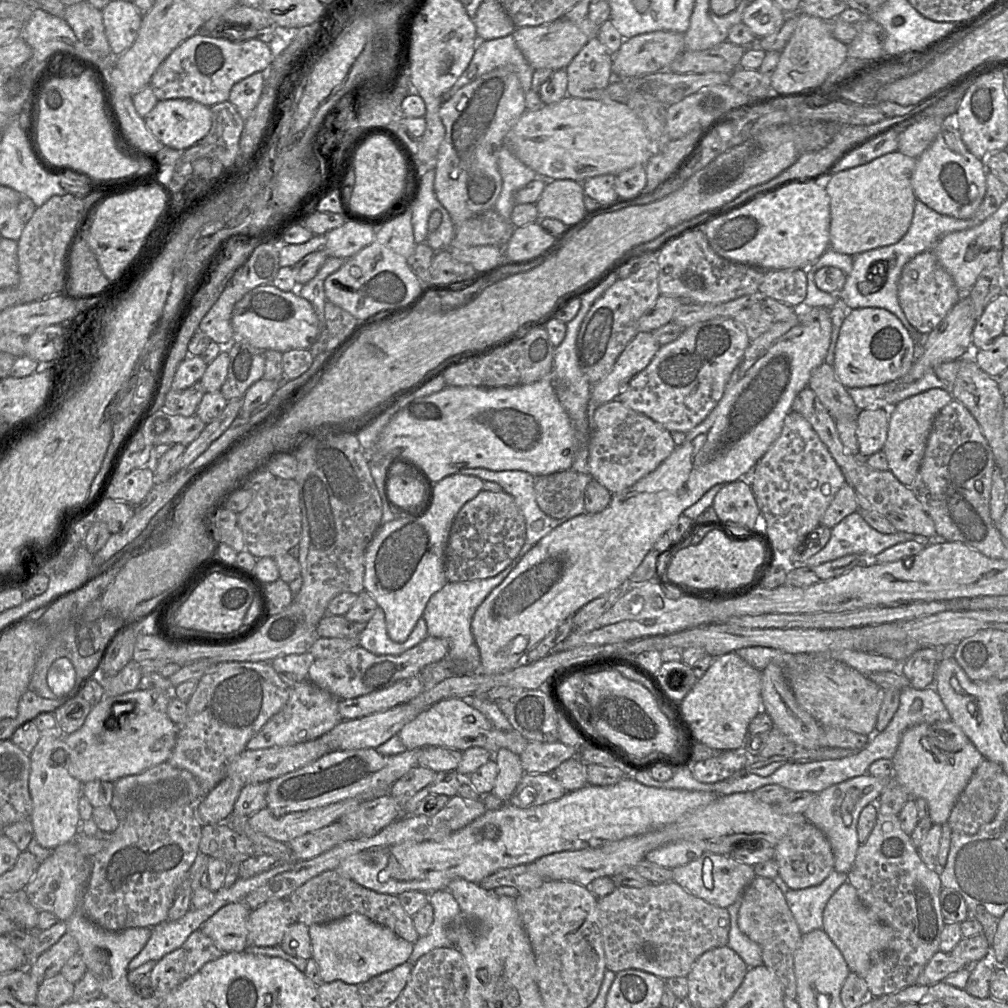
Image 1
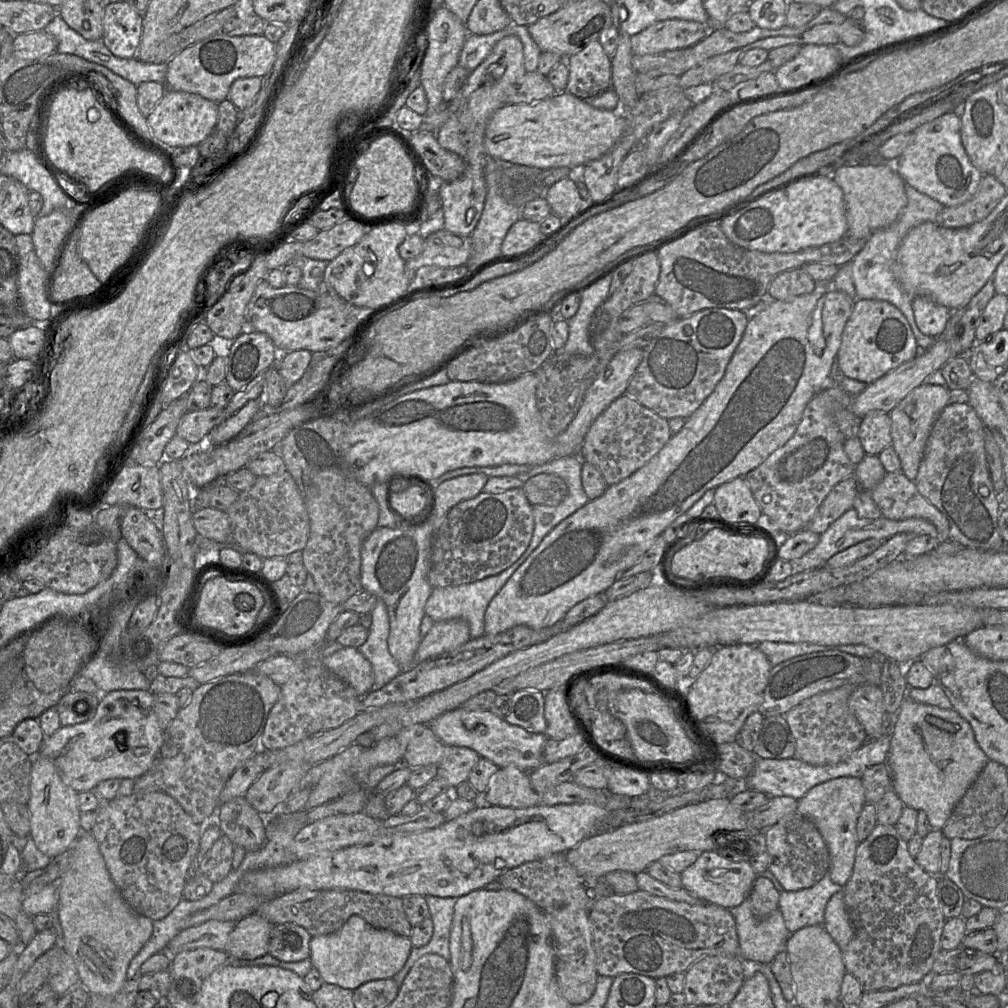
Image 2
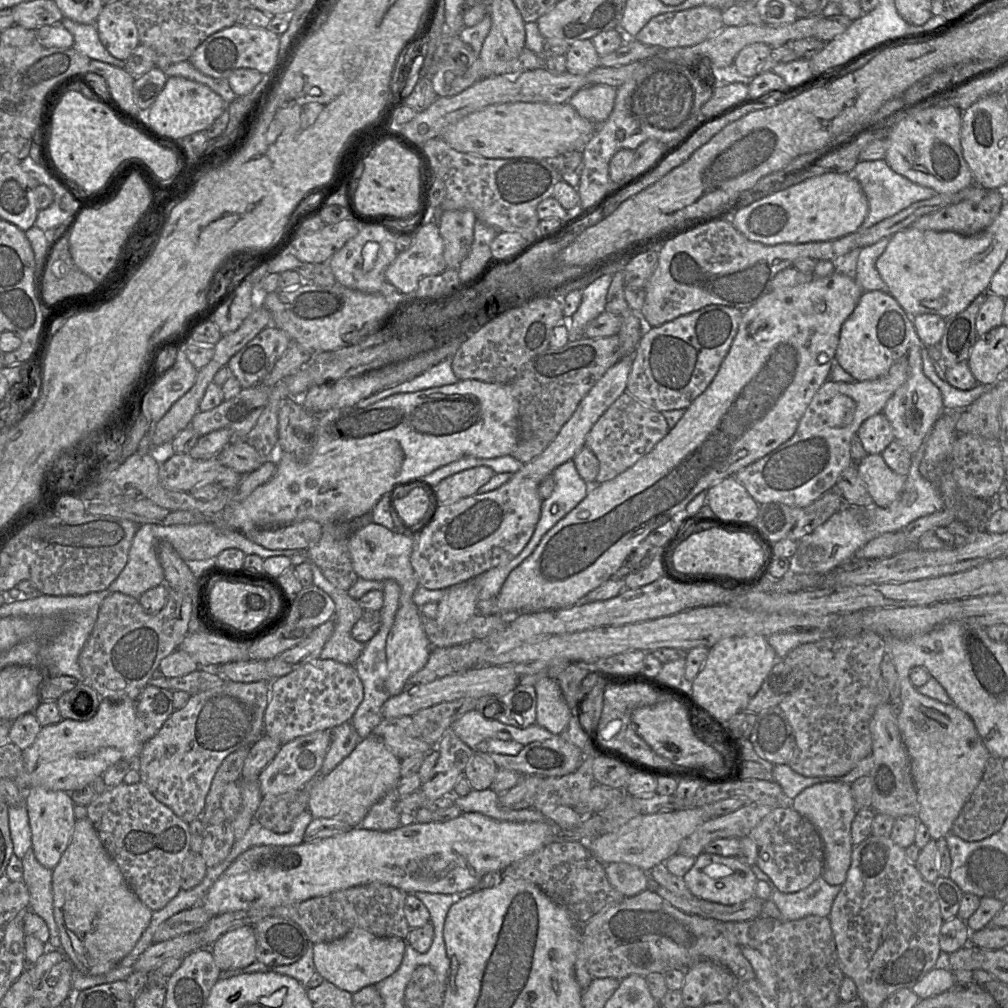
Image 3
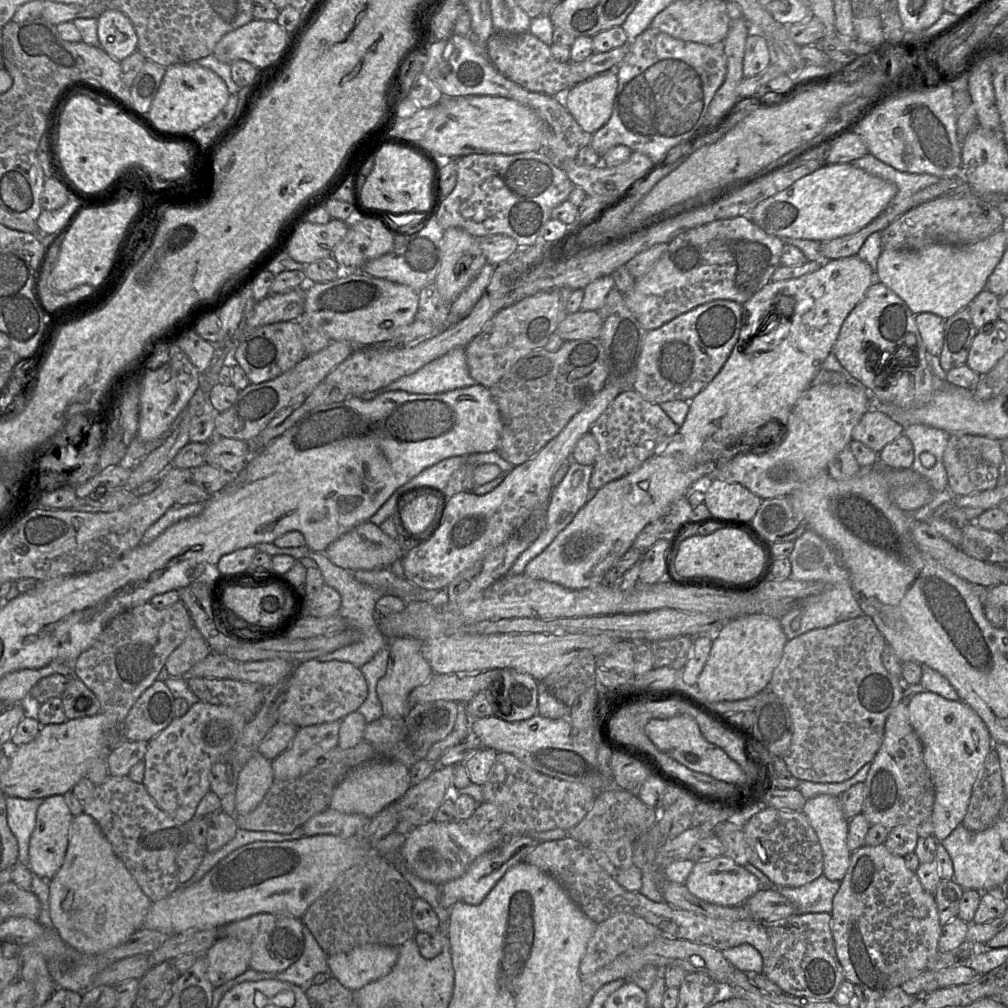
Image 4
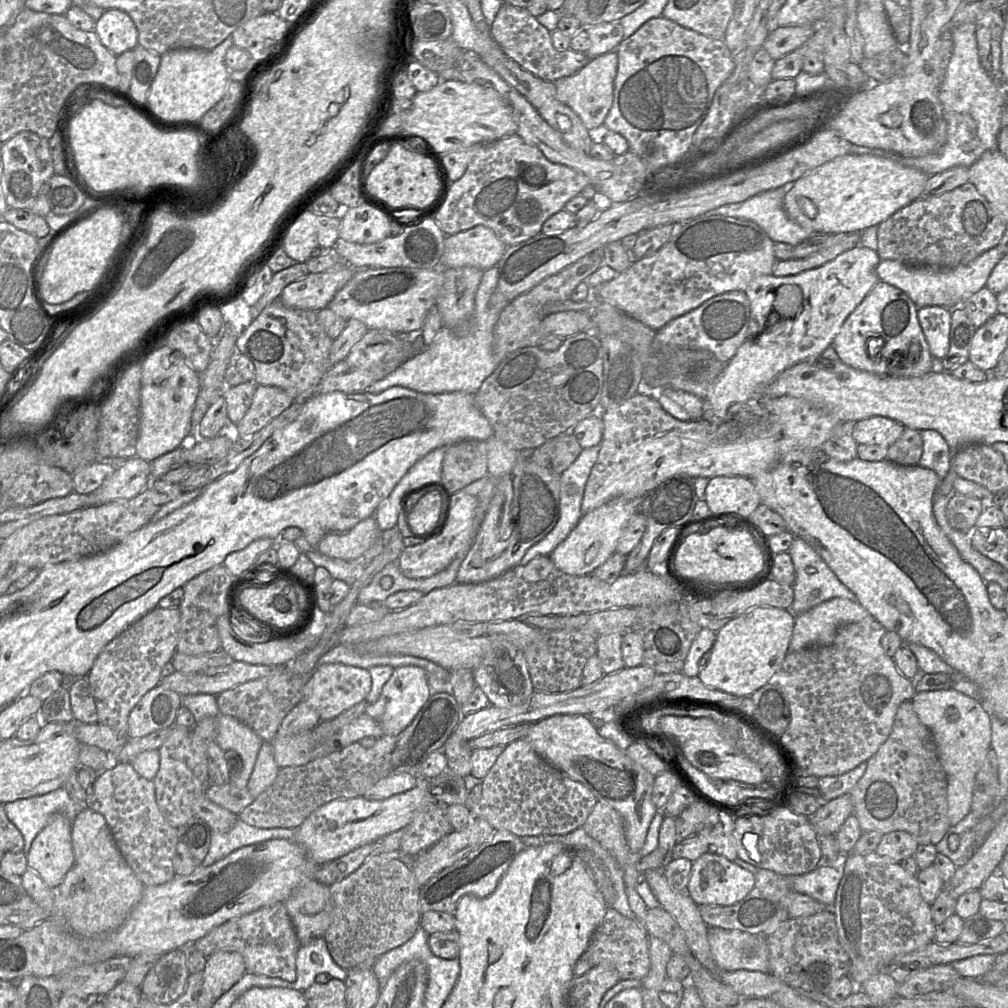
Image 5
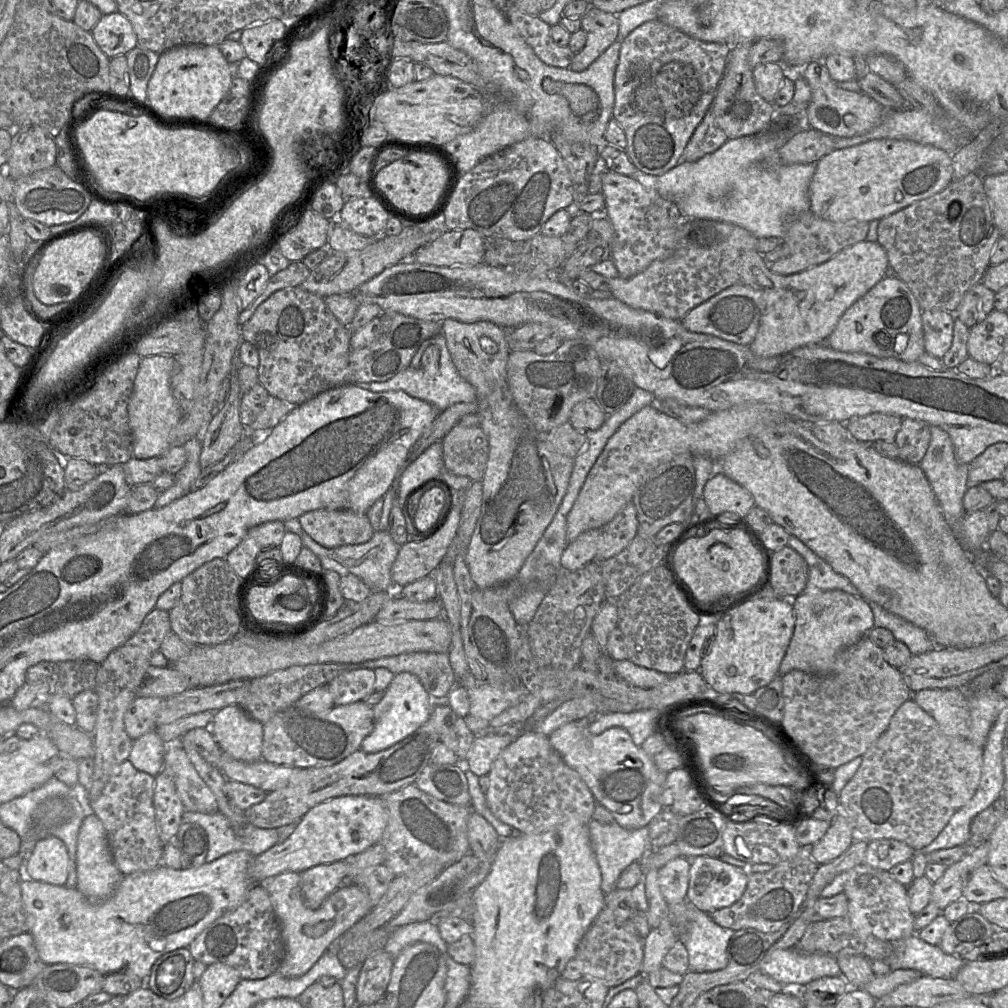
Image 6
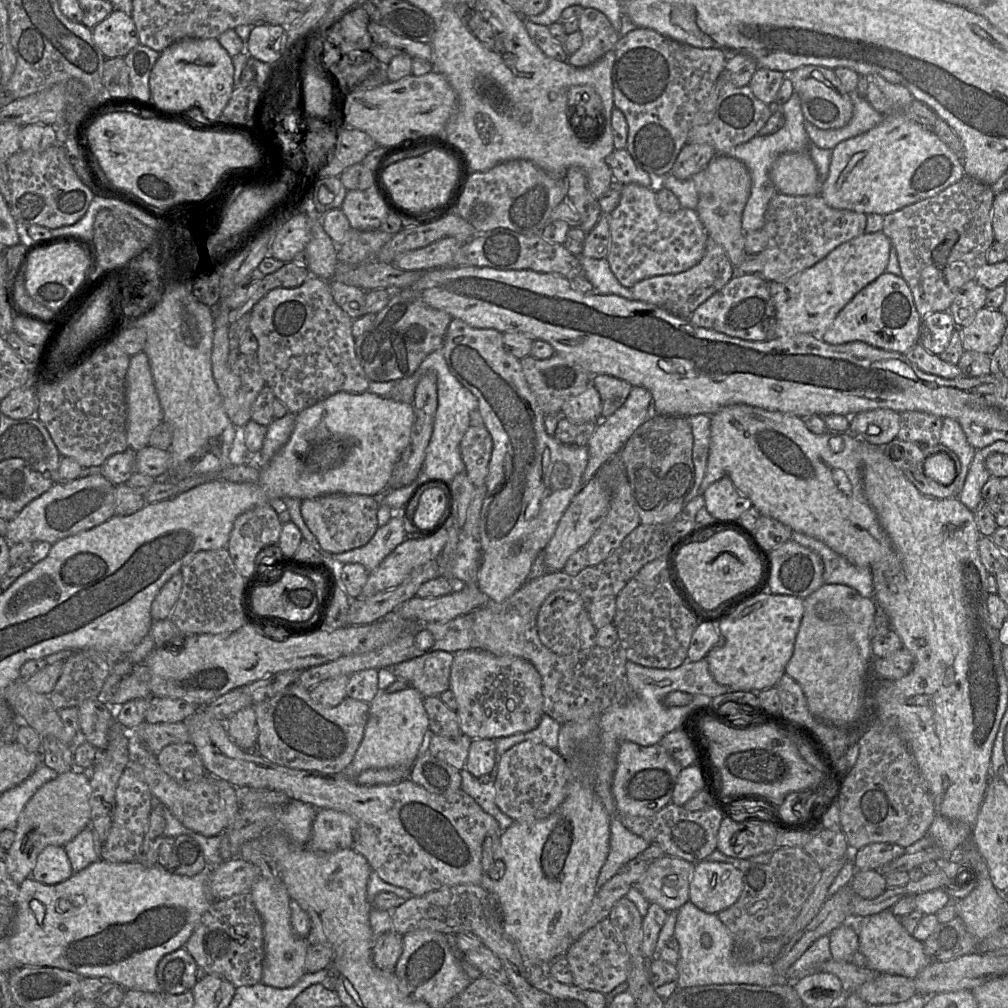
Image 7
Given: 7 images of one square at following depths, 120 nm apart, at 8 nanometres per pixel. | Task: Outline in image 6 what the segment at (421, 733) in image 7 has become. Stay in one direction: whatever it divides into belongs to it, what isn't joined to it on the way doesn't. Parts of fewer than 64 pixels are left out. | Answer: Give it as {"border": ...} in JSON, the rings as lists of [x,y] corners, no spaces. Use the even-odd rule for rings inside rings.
{"border":[[[409,672],[395,674],[383,698],[372,707],[374,729],[362,741],[360,750],[369,754],[376,753],[403,740],[429,719],[433,702],[416,675]]]}

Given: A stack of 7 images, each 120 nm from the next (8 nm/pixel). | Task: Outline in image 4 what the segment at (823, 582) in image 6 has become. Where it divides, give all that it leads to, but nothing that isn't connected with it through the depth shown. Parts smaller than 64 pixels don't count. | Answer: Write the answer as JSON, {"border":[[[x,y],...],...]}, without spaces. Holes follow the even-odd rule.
{"border":[[[806,528],[793,543],[794,548],[788,556],[791,562],[791,576],[789,578],[823,581],[826,584],[826,590],[795,603],[787,613],[779,618],[788,640],[810,630],[826,628],[863,615],[860,604],[853,593],[849,573],[840,563],[834,548],[810,528]]]}

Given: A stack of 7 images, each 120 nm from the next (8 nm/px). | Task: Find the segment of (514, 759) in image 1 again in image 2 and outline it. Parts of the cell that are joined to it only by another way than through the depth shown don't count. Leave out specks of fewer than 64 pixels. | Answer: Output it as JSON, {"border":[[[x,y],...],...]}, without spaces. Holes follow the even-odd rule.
{"border":[[[515,766],[498,768],[489,780],[485,791],[490,806],[502,808],[529,808],[543,805],[530,785],[530,773]]]}

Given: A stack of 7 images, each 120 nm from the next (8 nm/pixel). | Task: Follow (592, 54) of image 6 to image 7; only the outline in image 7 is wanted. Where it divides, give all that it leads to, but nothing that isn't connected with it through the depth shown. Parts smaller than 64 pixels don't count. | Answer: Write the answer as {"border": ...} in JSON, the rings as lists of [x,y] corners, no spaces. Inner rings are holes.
{"border":[[[585,8],[579,16],[582,45],[569,55],[568,63],[577,68],[590,66],[615,48],[620,35],[605,14],[594,8]]]}

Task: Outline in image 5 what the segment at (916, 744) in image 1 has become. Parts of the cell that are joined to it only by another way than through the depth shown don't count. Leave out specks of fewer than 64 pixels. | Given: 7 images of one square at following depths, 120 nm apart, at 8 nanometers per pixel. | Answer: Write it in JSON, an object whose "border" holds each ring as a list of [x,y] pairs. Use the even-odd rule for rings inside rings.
{"border":[[[953,688],[915,692],[911,700],[919,720],[930,730],[937,754],[947,776],[947,804],[950,826],[971,811],[972,796],[979,772],[991,749],[991,720],[981,702]]]}

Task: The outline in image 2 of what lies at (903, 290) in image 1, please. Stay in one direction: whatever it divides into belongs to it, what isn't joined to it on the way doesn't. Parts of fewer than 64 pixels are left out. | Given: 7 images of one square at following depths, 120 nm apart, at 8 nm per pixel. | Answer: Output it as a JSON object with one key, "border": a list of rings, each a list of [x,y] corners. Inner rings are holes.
{"border":[[[927,296],[913,297],[912,309],[919,330],[933,338],[942,335],[952,313],[952,310]]]}

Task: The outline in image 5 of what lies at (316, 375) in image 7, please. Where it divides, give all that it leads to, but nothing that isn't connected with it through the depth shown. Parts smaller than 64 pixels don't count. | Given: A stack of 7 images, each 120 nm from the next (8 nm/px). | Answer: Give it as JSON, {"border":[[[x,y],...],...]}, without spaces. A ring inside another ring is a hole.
{"border":[[[275,300],[239,334],[236,352],[246,355],[253,362],[256,385],[279,387],[289,392],[295,400],[308,400],[316,395],[317,384],[332,367],[329,358],[332,343],[333,340],[319,324],[316,311],[287,308],[279,300]]]}

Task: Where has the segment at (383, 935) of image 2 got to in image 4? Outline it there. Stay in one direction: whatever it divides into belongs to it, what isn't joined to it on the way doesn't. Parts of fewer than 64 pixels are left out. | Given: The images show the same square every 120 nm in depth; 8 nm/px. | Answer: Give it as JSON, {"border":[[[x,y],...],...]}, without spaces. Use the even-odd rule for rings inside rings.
{"border":[[[366,944],[348,952],[329,955],[331,977],[355,992],[366,984],[386,976],[398,960],[398,947]]]}

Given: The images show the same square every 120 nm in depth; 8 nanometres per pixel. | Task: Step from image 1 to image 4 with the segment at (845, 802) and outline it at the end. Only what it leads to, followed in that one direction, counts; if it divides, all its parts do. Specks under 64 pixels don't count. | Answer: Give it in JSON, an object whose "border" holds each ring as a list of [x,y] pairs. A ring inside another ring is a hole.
{"border":[[[822,794],[808,799],[802,813],[819,839],[823,875],[830,881],[841,882],[852,852],[847,846],[849,820],[844,815],[840,797]]]}

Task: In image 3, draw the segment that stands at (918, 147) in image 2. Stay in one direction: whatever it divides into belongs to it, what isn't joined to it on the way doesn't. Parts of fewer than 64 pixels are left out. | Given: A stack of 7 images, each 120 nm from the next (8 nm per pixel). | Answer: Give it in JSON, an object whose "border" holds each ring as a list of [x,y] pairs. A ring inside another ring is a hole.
{"border":[[[940,95],[930,103],[891,115],[876,128],[876,131],[889,129],[884,159],[888,166],[913,183],[939,194],[954,193],[974,184],[960,143],[963,111],[953,106],[932,105],[945,96]]]}

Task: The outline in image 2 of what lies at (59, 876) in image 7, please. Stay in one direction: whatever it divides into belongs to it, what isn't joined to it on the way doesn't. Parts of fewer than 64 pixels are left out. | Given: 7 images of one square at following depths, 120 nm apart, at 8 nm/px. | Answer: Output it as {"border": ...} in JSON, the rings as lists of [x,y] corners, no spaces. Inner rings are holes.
{"border":[[[38,753],[32,757],[30,799],[30,834],[36,847],[51,859],[69,849],[81,833],[78,792],[64,783],[57,768]]]}

